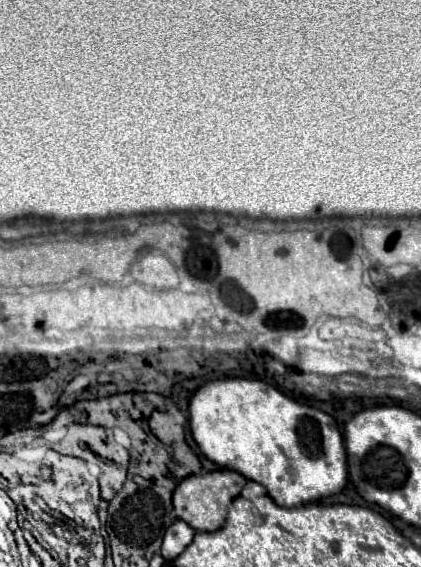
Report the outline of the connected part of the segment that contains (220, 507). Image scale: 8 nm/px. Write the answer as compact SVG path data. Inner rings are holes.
M214 470L204 476L196 476L196 474L188 476L174 490L174 498L172 498L174 512L180 520L184 520L196 532L214 532L222 528L228 514L230 500L234 500L240 494L244 484L246 484L246 478L234 470L232 474L230 470Z

